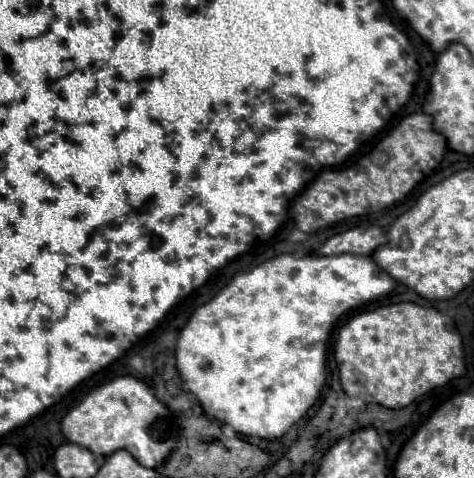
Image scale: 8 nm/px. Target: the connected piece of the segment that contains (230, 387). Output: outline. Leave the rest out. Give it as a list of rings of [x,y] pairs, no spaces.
[[[282,254],[282,256],[276,256],[272,260],[266,260],[264,264],[256,266],[248,272],[240,272],[210,302],[196,308],[196,312],[190,316],[188,324],[180,332],[180,338],[178,338],[178,344],[176,344],[176,368],[180,372],[184,390],[196,396],[196,400],[200,402],[200,406],[204,408],[208,418],[212,418],[220,424],[232,426],[234,432],[238,432],[242,436],[258,436],[258,438],[268,438],[268,440],[282,438],[288,432],[288,428],[292,424],[296,424],[308,412],[308,408],[320,398],[320,392],[322,392],[324,382],[326,382],[324,360],[326,360],[326,340],[330,336],[330,328],[336,324],[336,320],[344,312],[348,312],[352,308],[358,308],[358,306],[362,306],[370,300],[376,300],[380,296],[386,296],[394,286],[396,286],[396,282],[382,268],[378,268],[370,256],[356,256],[356,254],[302,256],[302,258],[296,258],[292,254]]]

